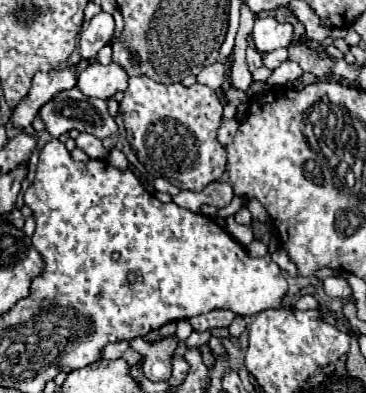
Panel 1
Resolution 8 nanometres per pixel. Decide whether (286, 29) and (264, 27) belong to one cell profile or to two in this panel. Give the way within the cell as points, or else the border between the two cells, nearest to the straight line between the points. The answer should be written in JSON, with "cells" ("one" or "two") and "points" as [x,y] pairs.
{"cells":"one","points":[[278,33]]}

